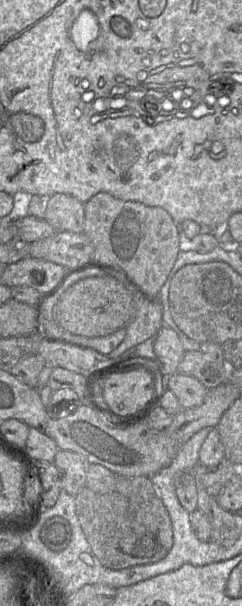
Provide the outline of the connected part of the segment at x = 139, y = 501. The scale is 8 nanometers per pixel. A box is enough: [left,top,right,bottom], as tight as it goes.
[75,477,173,570]

